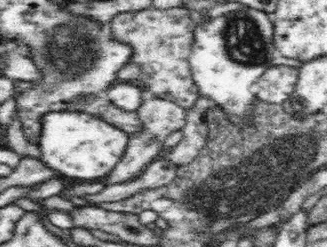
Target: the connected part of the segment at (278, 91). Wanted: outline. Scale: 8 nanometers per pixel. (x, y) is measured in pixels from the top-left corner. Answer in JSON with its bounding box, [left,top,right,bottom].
[256,65,299,104]

